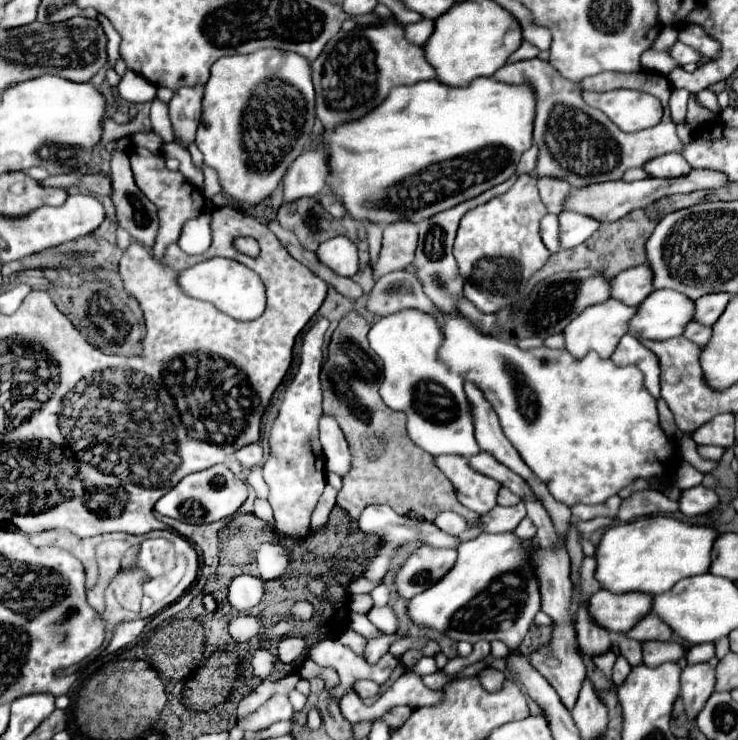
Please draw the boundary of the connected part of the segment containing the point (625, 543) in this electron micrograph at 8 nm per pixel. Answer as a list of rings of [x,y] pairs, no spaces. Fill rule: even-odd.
[[[647,516],[635,522],[615,524],[603,532],[597,546],[595,580],[603,590],[613,594],[663,594],[671,590],[681,578],[697,576],[709,570],[711,546],[715,538],[717,532],[711,526],[687,524],[665,516]]]

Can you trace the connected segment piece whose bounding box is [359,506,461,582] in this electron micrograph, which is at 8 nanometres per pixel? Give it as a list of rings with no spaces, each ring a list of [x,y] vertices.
[[[367,506],[361,516],[359,516],[359,530],[365,532],[365,534],[375,534],[379,538],[379,550],[377,554],[367,562],[367,568],[363,570],[363,578],[371,580],[371,582],[379,582],[383,578],[383,574],[387,572],[389,568],[389,560],[393,556],[393,552],[407,544],[407,542],[427,542],[431,546],[437,546],[437,548],[457,548],[461,544],[461,540],[457,536],[451,536],[451,534],[443,534],[433,522],[427,522],[427,520],[417,520],[417,518],[409,518],[409,516],[399,516],[395,514],[393,508],[389,506]]]

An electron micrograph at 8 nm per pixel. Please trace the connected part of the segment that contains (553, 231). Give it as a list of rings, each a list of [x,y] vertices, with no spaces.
[[[547,214],[541,220],[541,238],[547,246],[549,252],[557,252],[559,250],[559,224],[557,224],[557,216],[555,214]]]

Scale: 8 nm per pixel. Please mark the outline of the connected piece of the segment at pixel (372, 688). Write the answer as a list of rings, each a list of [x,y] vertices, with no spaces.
[[[357,680],[353,684],[353,690],[359,694],[359,698],[369,698],[379,692],[379,684],[375,684],[373,680]]]

